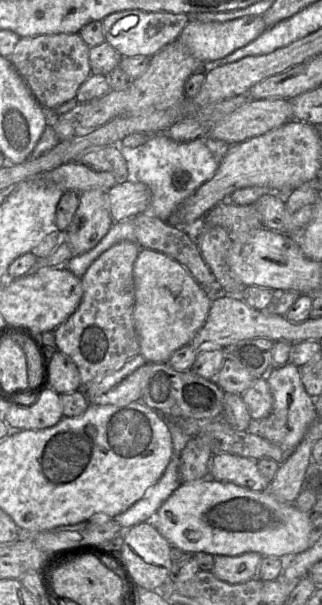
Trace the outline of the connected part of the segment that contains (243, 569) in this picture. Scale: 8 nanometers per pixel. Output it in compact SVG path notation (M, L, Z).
M249 552L239 556L214 556L211 572L220 580L229 584L247 582L258 575L263 556Z

